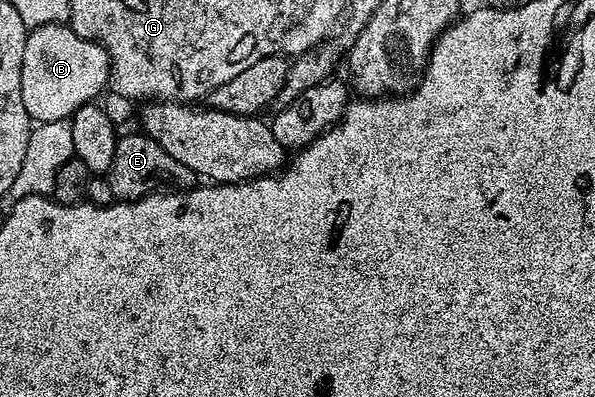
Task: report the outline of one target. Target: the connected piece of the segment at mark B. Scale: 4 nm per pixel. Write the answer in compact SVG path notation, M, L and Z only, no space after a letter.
M48 23L32 28L25 37L20 89L23 107L35 123L68 120L108 86L110 57L100 43L81 38L65 23Z

